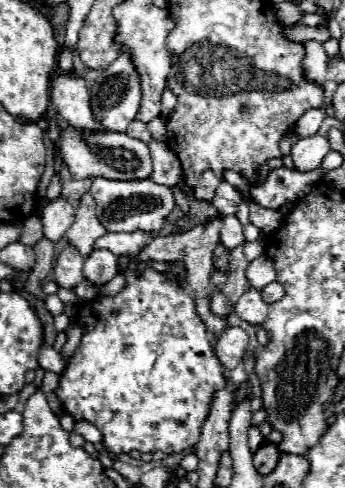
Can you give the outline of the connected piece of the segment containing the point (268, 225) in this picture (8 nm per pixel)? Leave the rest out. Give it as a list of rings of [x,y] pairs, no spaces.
[[[244,196],[244,202],[248,202],[248,208],[250,208],[250,222],[252,222],[254,226],[258,226],[264,234],[274,232],[274,230],[282,224],[282,214],[280,214],[280,212],[262,208],[262,206],[260,206],[258,202],[254,202],[250,196]]]

